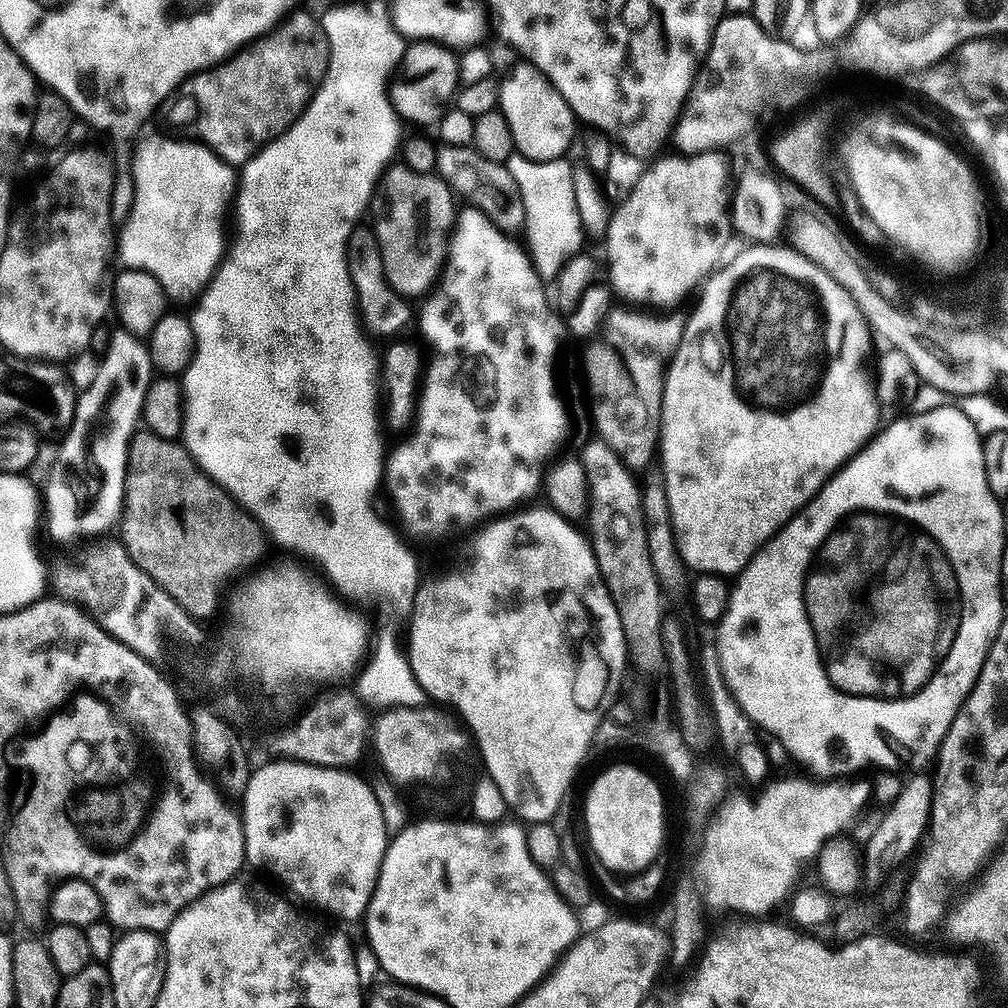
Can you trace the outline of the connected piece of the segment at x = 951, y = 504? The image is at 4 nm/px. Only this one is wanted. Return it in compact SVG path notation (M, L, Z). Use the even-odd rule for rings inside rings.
M941 406L929 412L917 412L907 415L902 417L901 420L894 421L889 428L887 426L881 427L876 435L816 493L816 497L806 507L801 508L748 561L748 565L735 577L728 594L726 610L714 628L714 631L716 631L714 651L720 663L720 669L724 675L726 686L730 690L730 694L734 694L738 706L742 706L742 710L752 719L752 723L756 725L761 733L769 732L802 767L809 768L813 772L809 773L816 778L844 778L847 777L844 776L847 772L856 772L859 768L870 767L871 764L874 766L873 769L876 770L901 770L900 768L910 768L908 770L923 769L925 767L923 764L928 759L929 763L939 753L944 735L950 730L950 726L954 722L958 710L964 705L964 699L971 694L978 674L988 657L990 646L998 634L1000 624L1006 619L1006 612L1004 612L1006 600L1005 597L1000 595L1000 563L1002 562L1002 554L1006 551L1006 544L1004 544L1004 512L1000 509L1001 501L992 493L990 486L986 486L986 466L982 462L984 445L980 431L974 426L974 422L970 422L970 418L959 406Z

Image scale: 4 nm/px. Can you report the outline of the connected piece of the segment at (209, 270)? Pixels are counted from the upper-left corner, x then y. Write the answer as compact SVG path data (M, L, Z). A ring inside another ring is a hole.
M163 135L148 136L135 145L136 153L132 156L132 209L124 220L124 229L118 232L118 260L124 268L137 268L158 278L169 301L192 302L203 292L225 255L224 211L227 208L229 211L233 203L238 176L233 165L215 156L203 144Z

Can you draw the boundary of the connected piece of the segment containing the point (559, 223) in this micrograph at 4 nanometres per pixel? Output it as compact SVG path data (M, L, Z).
M513 153L512 156L506 161L506 165L508 170L512 174L515 179L515 184L518 186L518 190L521 194L522 204L524 206L524 227L522 229L522 236L525 236L526 242L524 241L526 250L529 256L532 259L532 264L535 266L536 272L539 274L541 281L550 282L553 281L557 276L560 275L561 269L565 267L568 263L569 259L572 257L579 255L579 252L583 249L581 248L582 242L585 243L586 237L584 231L581 226L580 216L578 215L578 208L576 208L576 197L574 195L574 178L573 178L573 170L574 166L572 162L568 162L568 159L565 157L560 157L554 160L546 160L546 161L538 161L538 160L528 160L520 153Z

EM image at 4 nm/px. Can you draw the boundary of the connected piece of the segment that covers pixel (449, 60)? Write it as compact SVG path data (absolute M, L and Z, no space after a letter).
M431 40L409 43L390 84L392 109L401 121L435 125L453 103L459 84L458 56L453 49L434 44Z

